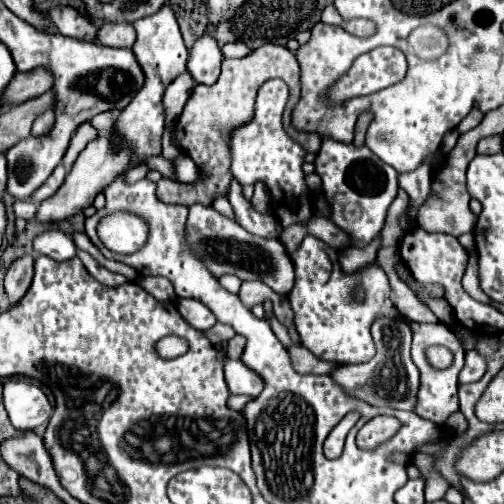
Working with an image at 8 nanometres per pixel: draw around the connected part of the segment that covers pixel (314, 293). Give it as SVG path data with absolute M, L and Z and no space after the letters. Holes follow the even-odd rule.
M314 235L304 237L300 249L292 255L292 261L296 269L296 283L288 293L288 301L294 311L294 325L300 335L300 343L316 357L334 361L338 365L370 361L375 354L374 341L370 335L374 317L398 313L390 299L392 289L386 273L380 267L368 265L352 275L346 275L340 269L336 249L328 247ZM356 285L364 285L366 289L366 301L362 305L352 299Z

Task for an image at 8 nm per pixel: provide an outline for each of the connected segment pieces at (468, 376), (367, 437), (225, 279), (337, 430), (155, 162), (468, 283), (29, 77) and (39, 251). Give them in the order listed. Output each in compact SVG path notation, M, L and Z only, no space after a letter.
M468 351L466 353L466 365L461 370L458 381L460 384L476 382L486 373L488 363L478 351Z
M374 417L362 427L362 431L356 437L356 443L360 443L360 447L364 449L374 449L386 439L390 439L398 431L398 427L400 423L394 417Z
M222 275L219 281L222 283L222 287L228 289L230 293L238 293L240 291L240 285L242 285L242 279L236 277L236 275Z
M348 413L328 435L328 439L324 441L324 455L328 459L336 459L342 455L342 449L344 449L344 439L348 435L348 431L356 425L358 421L358 413Z
M158 155L158 157L150 157L150 159L146 159L146 163L148 163L152 169L160 171L166 179L176 179L176 173L172 171L172 161L164 159L162 155Z
M470 255L470 259L468 259L468 267L466 267L462 285L464 285L466 293L468 293L470 297L474 297L476 301L490 303L488 295L484 295L484 291L480 289L480 279L478 279L478 257L476 257L476 255Z
M38 67L36 71L28 73L16 73L12 83L8 85L6 99L8 103L24 103L28 99L34 99L46 91L52 89L52 73Z
M44 231L34 239L34 255L46 255L54 261L68 261L76 257L76 245L72 237L62 231Z

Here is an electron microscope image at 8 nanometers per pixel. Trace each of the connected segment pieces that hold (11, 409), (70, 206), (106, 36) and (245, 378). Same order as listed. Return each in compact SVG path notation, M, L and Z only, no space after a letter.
M26 377L8 379L4 383L4 405L16 429L36 429L52 415L46 393Z
M98 135L78 155L78 159L76 159L72 171L68 173L64 185L60 187L60 191L56 191L56 195L52 195L50 199L46 199L38 205L38 211L36 211L34 219L38 223L54 223L54 221L62 221L62 219L72 217L74 213L82 211L84 207L90 207L96 193L100 193L116 175L120 175L124 171L124 167L128 167L128 159L130 159L128 149L124 149L120 153L114 153L112 147L110 147L110 135Z
M104 23L96 33L96 41L108 47L132 47L136 31L130 23Z
M224 359L224 375L226 375L226 383L230 387L230 393L242 393L242 395L252 395L258 397L260 391L264 389L264 381L260 379L260 375L256 375L254 371L250 371L250 367L246 367L242 363L242 359Z

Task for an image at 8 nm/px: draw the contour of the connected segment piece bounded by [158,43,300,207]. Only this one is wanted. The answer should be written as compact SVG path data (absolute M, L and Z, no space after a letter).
M262 45L254 49L248 57L242 59L224 59L222 61L222 73L220 79L214 85L196 85L192 91L190 101L186 103L178 125L176 125L176 139L186 155L194 159L198 165L202 177L188 185L188 183L176 183L176 181L158 181L158 195L164 203L182 203L182 205L210 205L220 193L228 191L228 183L232 181L230 175L230 151L222 139L222 131L230 131L232 127L238 127L252 119L254 111L254 99L260 89L260 85L268 79L284 79L290 87L290 105L296 105L300 101L300 65L296 55L282 47L282 45Z

